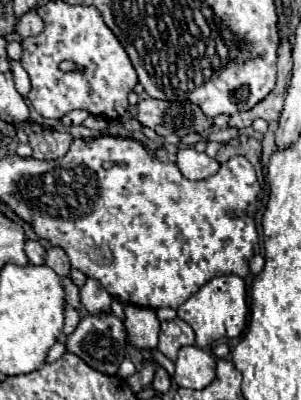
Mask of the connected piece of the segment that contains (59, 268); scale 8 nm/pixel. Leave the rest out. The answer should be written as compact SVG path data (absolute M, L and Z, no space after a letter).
M50 247L48 249L48 253L46 253L46 265L50 269L54 269L60 279L70 277L70 261L68 261L68 255L60 247Z

